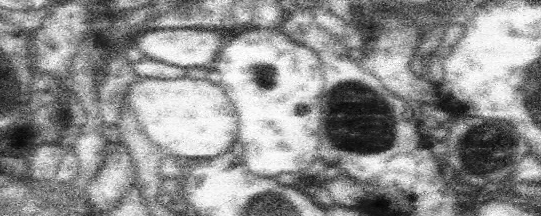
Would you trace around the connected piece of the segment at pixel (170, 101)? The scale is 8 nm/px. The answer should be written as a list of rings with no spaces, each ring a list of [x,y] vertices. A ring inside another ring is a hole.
[[[137,78],[128,88],[127,104],[135,112],[147,137],[159,145],[165,155],[215,158],[229,152],[237,139],[238,117],[220,84],[207,78]]]

